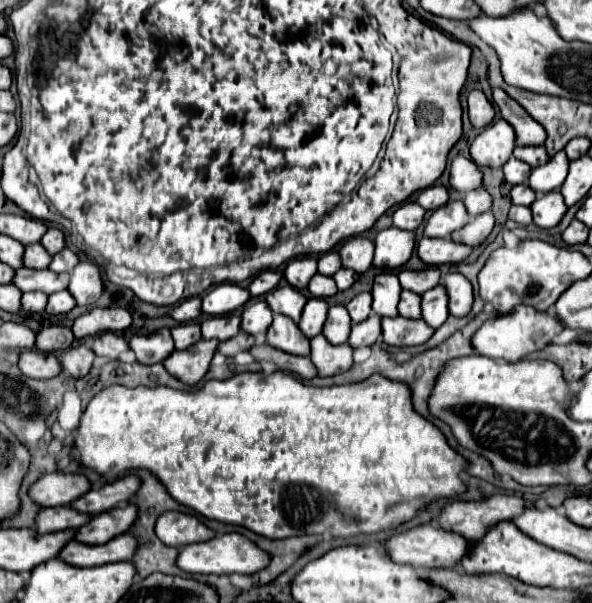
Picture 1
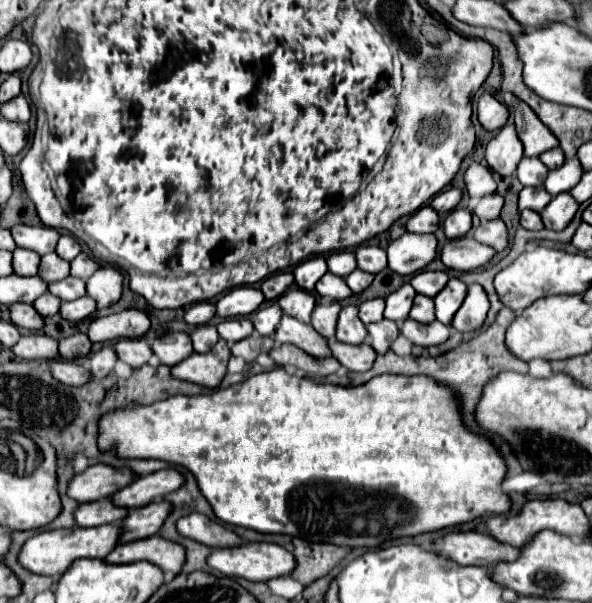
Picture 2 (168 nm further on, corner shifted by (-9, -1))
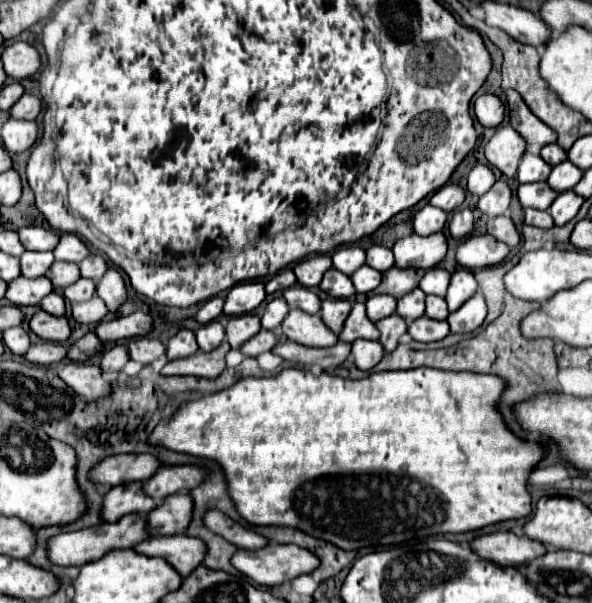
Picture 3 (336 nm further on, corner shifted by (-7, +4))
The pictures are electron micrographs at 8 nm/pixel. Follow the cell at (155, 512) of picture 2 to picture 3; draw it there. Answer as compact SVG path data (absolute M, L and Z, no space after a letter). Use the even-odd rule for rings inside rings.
M176 493L164 499L156 509L146 513L146 529L150 535L184 533L192 519L192 497Z

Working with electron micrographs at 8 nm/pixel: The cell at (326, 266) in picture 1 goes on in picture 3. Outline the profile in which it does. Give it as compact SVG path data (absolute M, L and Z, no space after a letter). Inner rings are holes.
M348 245L348 247L338 247L332 253L332 261L338 271L352 275L358 267L362 267L366 263L366 255L364 255L364 249L356 247L356 245Z

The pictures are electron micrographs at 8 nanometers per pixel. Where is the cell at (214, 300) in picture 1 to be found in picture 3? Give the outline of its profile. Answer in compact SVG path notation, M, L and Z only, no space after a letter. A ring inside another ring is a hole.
M260 281L234 285L234 287L228 291L228 295L226 295L224 313L226 313L226 315L250 313L250 311L254 311L254 309L264 301L264 297L266 297L266 293L264 293L264 283L260 283Z

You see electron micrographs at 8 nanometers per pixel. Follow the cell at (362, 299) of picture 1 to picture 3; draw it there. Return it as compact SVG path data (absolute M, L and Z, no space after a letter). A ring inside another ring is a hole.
M374 295L366 301L366 311L370 321L380 321L388 315L392 315L396 309L396 299L392 295Z

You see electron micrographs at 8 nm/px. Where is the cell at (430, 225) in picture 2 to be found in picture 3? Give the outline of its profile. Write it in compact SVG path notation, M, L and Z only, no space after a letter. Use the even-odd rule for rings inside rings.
M424 205L414 217L414 233L418 233L418 235L438 233L438 231L442 231L446 217L448 215L442 209L432 207L432 205Z

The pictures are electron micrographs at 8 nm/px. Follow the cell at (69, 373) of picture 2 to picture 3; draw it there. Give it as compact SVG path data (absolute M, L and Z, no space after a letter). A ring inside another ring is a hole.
M66 363L58 367L58 375L60 379L64 379L64 383L68 383L68 387L72 387L78 395L82 395L88 401L110 393L110 385L102 379L100 367L96 365Z

